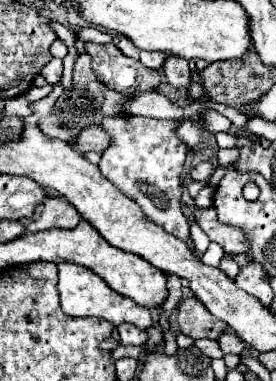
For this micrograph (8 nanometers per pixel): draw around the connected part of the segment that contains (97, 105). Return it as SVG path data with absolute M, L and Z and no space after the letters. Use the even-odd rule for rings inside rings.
M82 53L76 63L74 63L74 75L72 75L72 87L66 89L56 105L52 107L52 113L48 117L42 117L38 121L38 127L42 133L46 133L48 137L54 139L62 139L64 143L72 145L72 141L76 141L76 137L80 135L82 129L86 129L88 125L100 125L100 121L104 117L118 117L122 115L124 105L130 101L130 95L118 93L114 89L108 89L104 83L98 81L98 77L92 71L92 57L88 53Z

